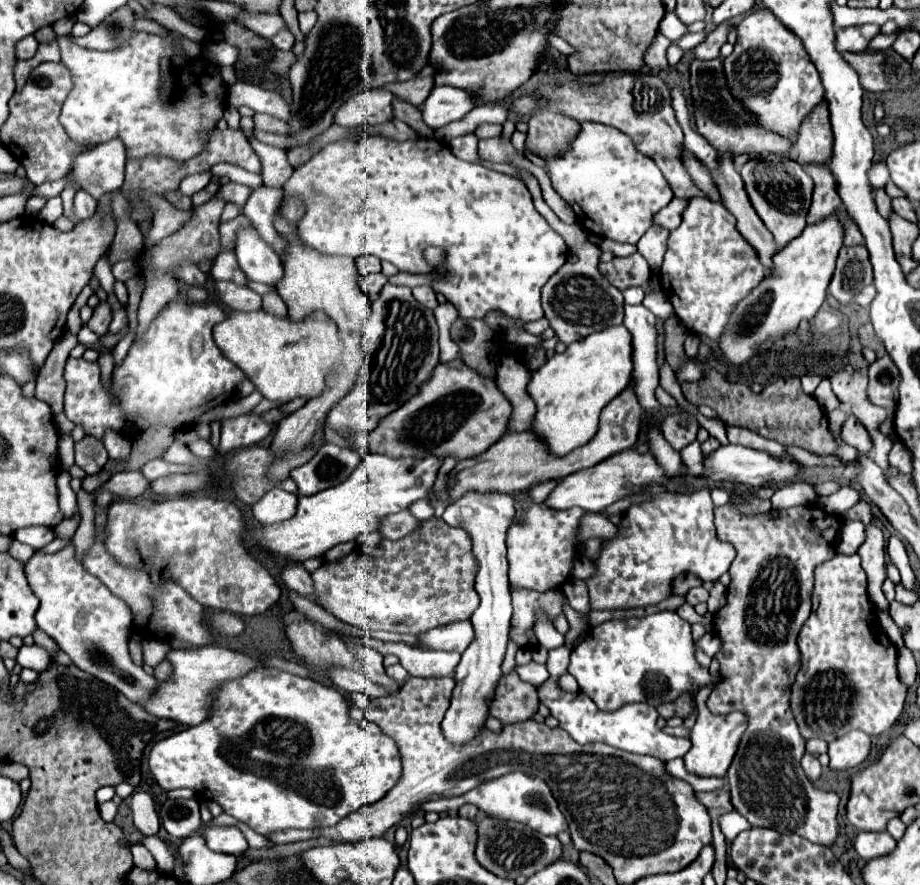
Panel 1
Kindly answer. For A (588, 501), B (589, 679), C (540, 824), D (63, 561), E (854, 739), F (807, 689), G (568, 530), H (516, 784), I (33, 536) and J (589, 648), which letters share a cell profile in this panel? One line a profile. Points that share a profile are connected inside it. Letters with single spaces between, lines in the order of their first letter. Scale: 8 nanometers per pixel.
A
B J
C H
D
E
F
G
I

